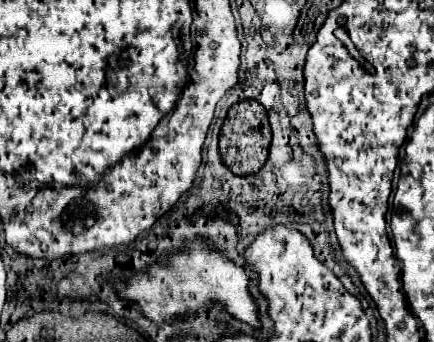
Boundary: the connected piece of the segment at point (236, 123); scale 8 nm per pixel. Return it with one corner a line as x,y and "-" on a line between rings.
243,100
231,106
219,134
219,154
223,158
223,164
237,176
257,174
267,162
269,144
271,144
271,128
267,120
267,110
257,100

